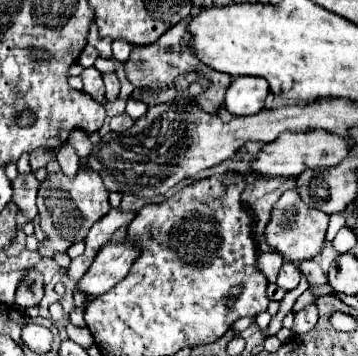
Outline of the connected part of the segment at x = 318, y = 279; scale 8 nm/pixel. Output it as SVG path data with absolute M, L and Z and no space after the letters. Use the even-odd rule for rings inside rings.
M314 259L302 261L300 267L302 267L302 273L306 275L306 279L308 279L310 285L324 285L324 283L328 283L326 273L320 269L320 265L318 265Z

